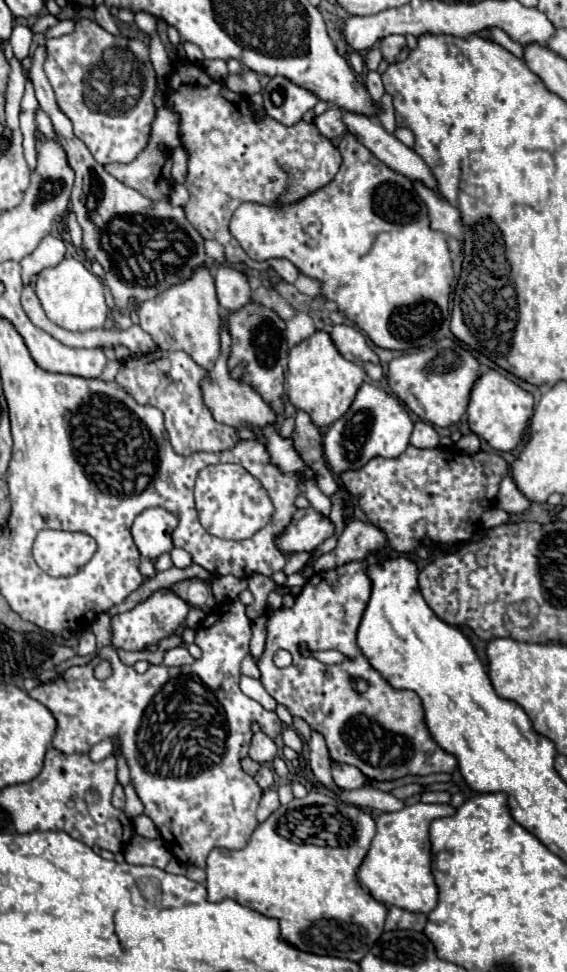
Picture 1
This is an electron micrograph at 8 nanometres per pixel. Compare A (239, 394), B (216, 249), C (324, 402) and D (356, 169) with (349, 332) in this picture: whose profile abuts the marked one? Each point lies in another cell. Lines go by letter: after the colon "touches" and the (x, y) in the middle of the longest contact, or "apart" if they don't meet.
A: apart
B: apart
C: touches (340, 352)
D: touches (364, 334)

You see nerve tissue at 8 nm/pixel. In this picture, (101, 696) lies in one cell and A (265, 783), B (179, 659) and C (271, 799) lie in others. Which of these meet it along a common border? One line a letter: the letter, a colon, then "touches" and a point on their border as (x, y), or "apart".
A: touches (257, 783)
B: touches (177, 666)
C: touches (257, 807)

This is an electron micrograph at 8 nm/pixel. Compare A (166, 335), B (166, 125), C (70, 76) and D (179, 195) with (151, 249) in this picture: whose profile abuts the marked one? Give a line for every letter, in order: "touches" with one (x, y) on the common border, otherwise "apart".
A: touches (176, 284)
B: touches (131, 187)
C: touches (65, 114)
D: touches (174, 204)

